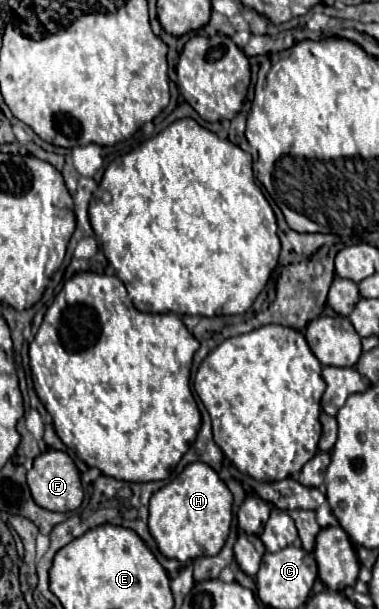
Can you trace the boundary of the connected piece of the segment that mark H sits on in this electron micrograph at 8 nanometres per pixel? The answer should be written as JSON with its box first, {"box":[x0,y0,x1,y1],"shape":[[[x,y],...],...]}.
{"box":[150,463,232,563],"shape":[[[206,463],[186,465],[174,481],[170,481],[150,499],[150,533],[166,557],[178,559],[182,563],[200,555],[216,555],[226,543],[230,523],[232,493]]]}

